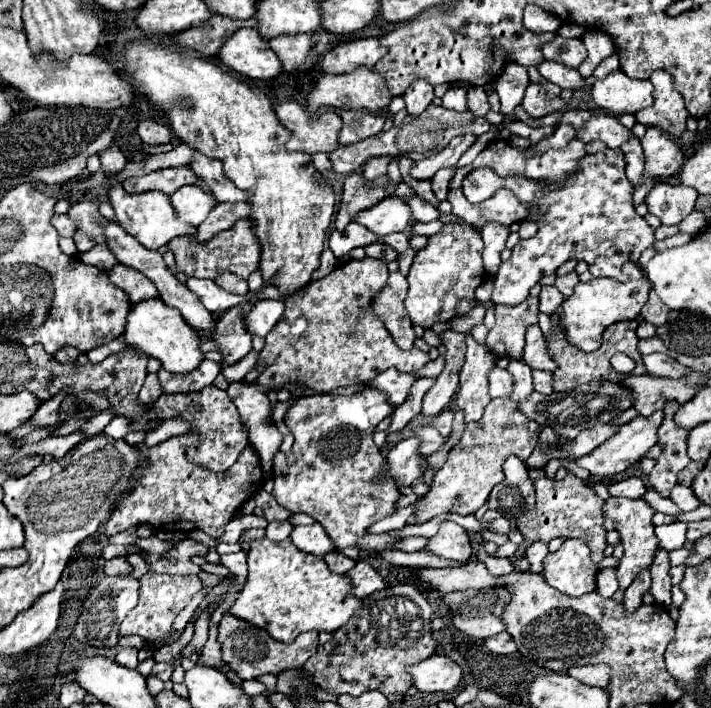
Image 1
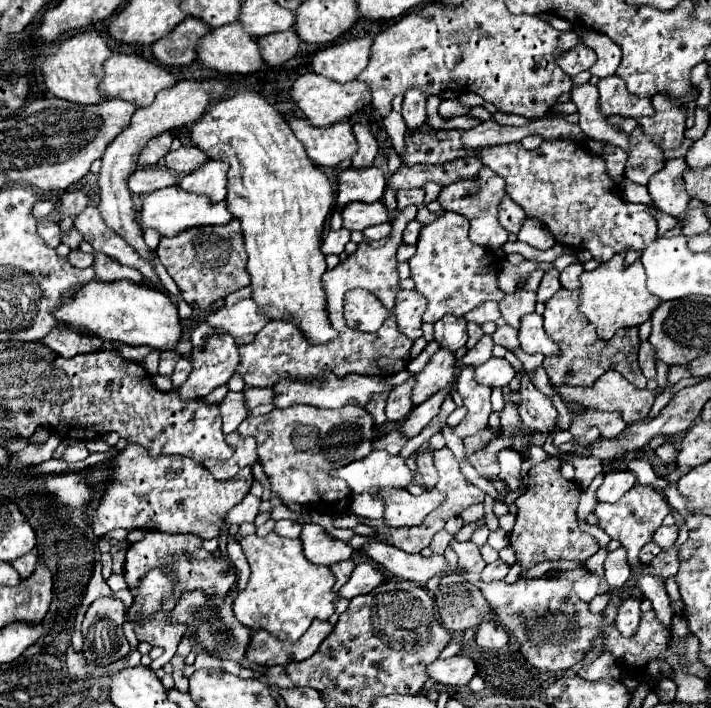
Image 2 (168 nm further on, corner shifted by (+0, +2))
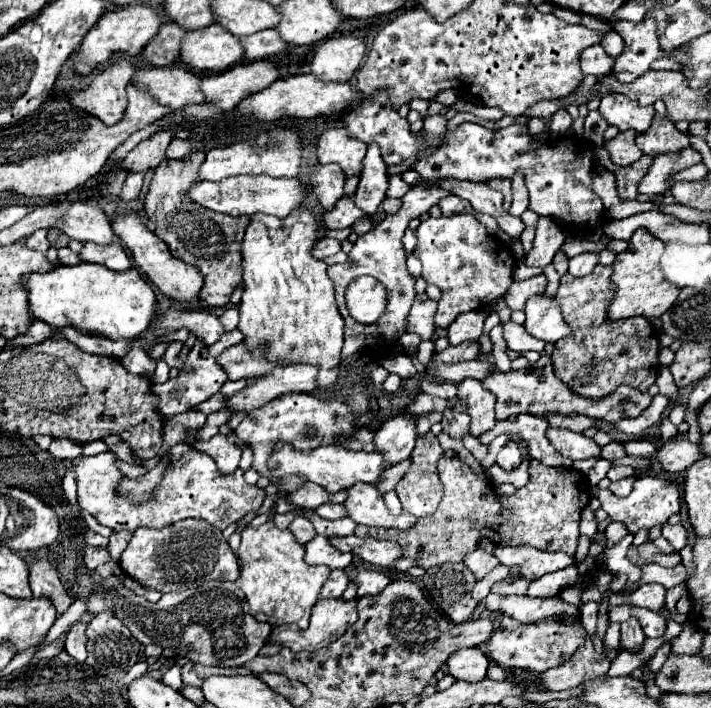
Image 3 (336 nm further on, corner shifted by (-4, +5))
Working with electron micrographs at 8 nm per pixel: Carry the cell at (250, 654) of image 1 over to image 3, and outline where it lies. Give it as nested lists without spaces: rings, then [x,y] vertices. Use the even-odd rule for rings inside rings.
[[[321,599],[313,607],[311,623],[305,631],[291,625],[275,627],[269,643],[289,647],[291,651],[317,651],[341,637],[357,621],[355,599]]]

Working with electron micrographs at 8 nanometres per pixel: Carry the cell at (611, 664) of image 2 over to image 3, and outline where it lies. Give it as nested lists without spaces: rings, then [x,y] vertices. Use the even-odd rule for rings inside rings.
[[[611,623],[611,627],[607,629],[605,633],[605,639],[603,639],[603,649],[605,651],[611,651],[611,649],[619,649],[621,641],[619,641],[619,623]]]

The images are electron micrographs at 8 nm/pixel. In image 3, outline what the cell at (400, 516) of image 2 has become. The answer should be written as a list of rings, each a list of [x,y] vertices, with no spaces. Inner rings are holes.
[[[357,483],[353,485],[353,489],[347,489],[347,495],[349,497],[345,501],[345,507],[349,511],[349,517],[357,523],[373,527],[399,527],[399,529],[409,529],[417,523],[417,517],[413,517],[409,511],[393,515],[387,509],[383,495],[375,485]]]

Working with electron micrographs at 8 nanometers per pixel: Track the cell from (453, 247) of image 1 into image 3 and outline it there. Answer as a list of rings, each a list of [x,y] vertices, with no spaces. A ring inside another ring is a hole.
[[[467,213],[429,217],[421,221],[415,235],[417,247],[413,253],[423,263],[423,279],[441,289],[439,309],[435,315],[437,327],[449,327],[459,313],[483,309],[493,301],[503,299],[511,287],[515,259],[509,245],[489,235],[475,217]]]

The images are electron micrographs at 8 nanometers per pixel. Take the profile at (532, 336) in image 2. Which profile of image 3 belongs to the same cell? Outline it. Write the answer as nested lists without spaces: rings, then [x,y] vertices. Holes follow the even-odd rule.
[[[545,295],[531,297],[527,301],[525,315],[527,315],[525,321],[527,333],[545,343],[557,343],[559,339],[571,333],[569,325],[561,319],[557,303],[553,299],[547,299]]]

